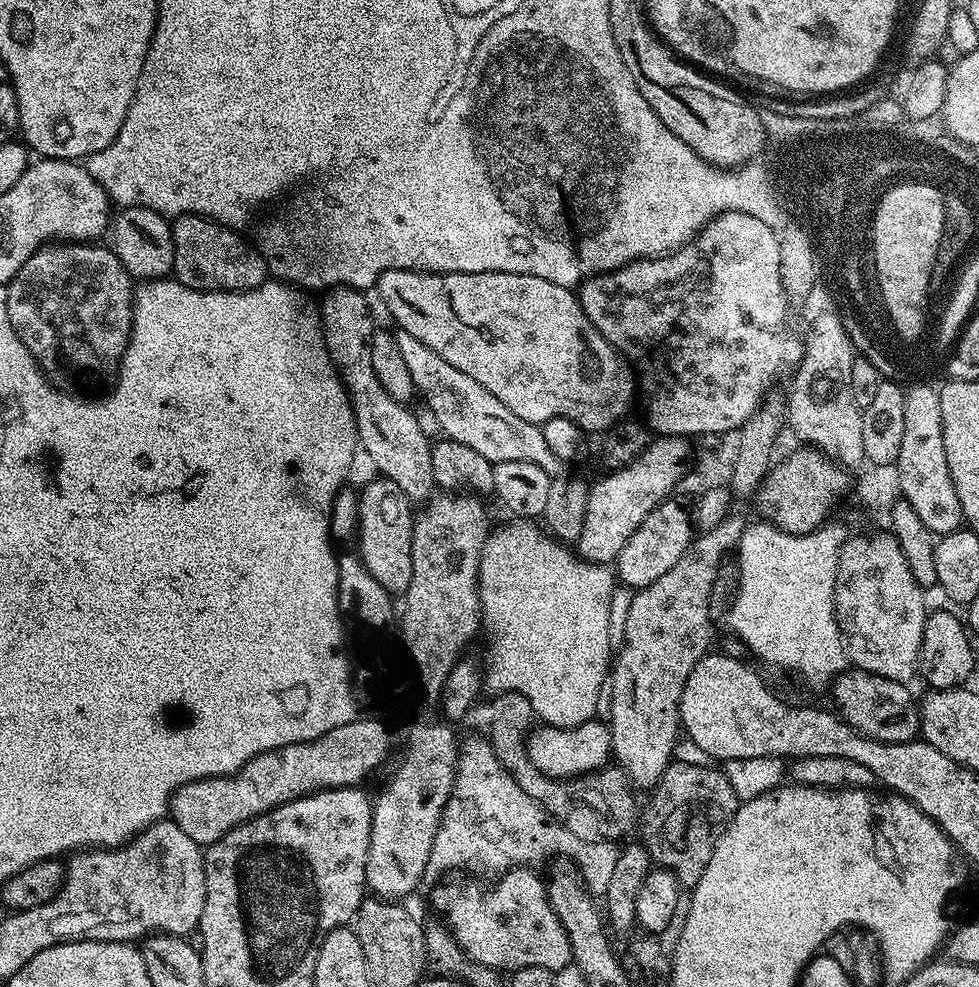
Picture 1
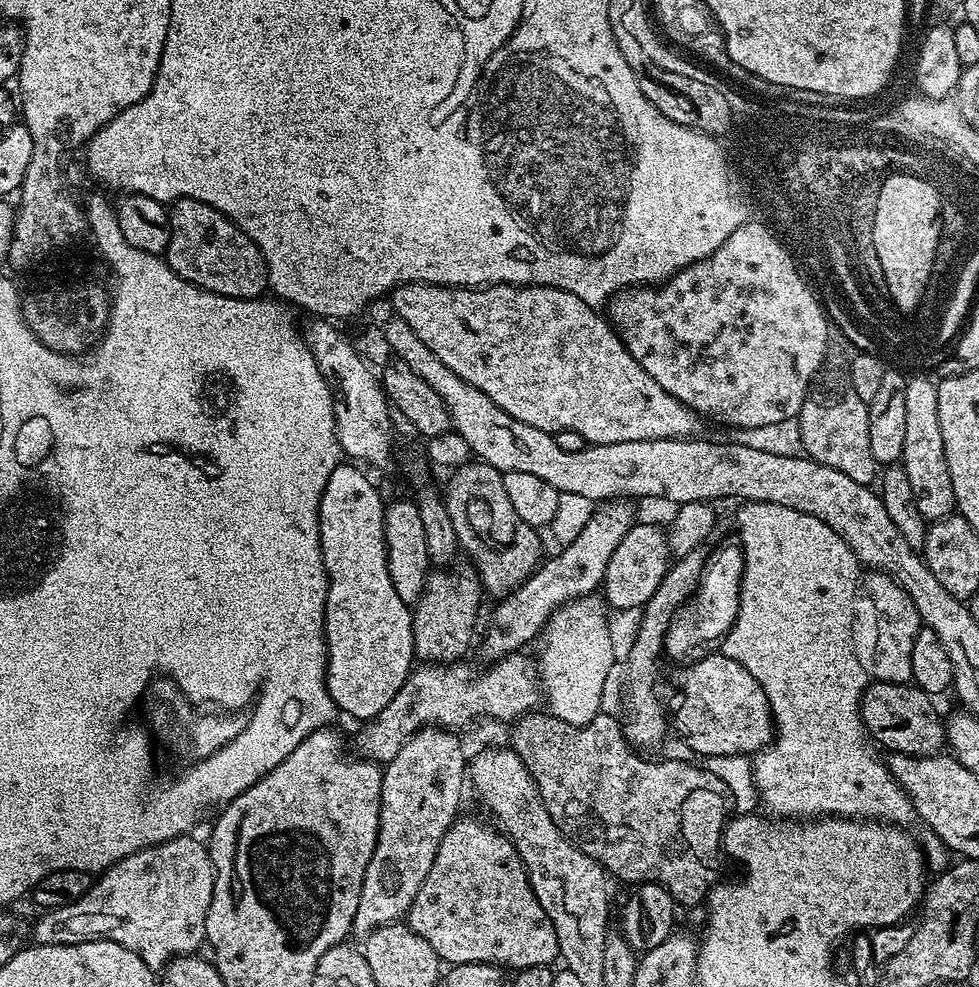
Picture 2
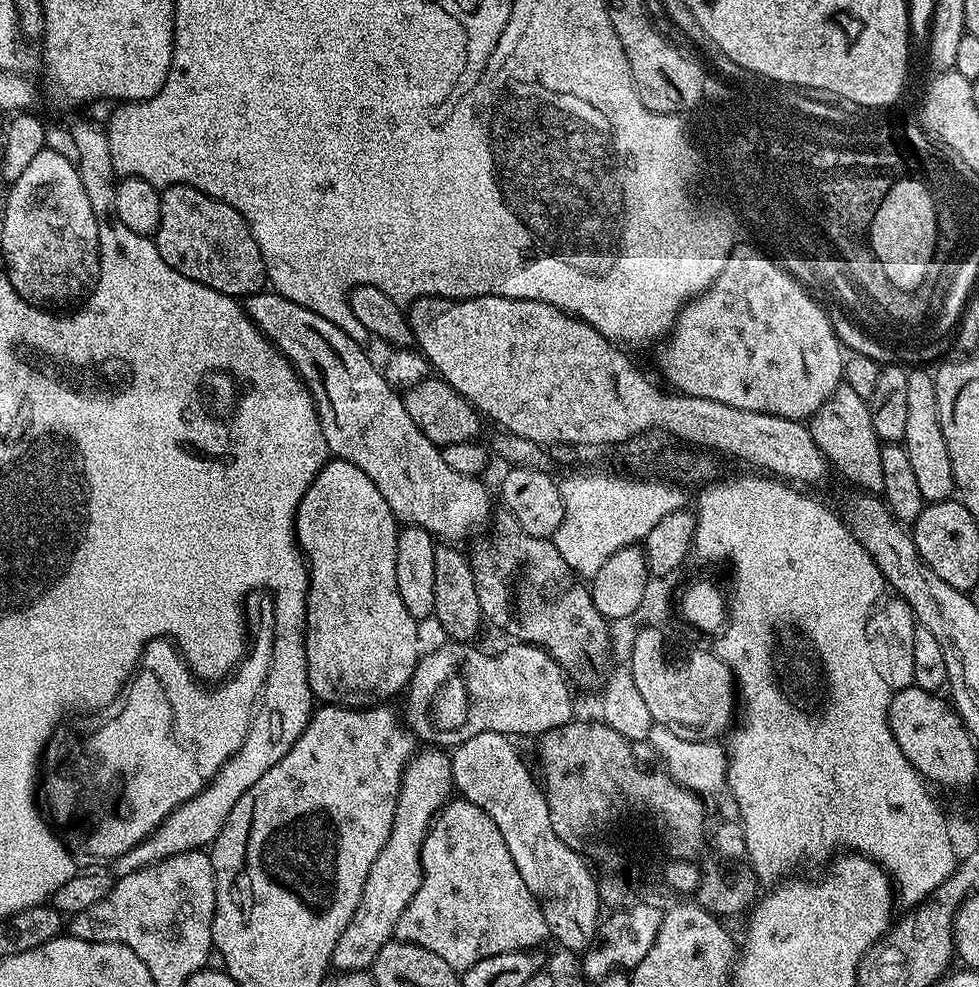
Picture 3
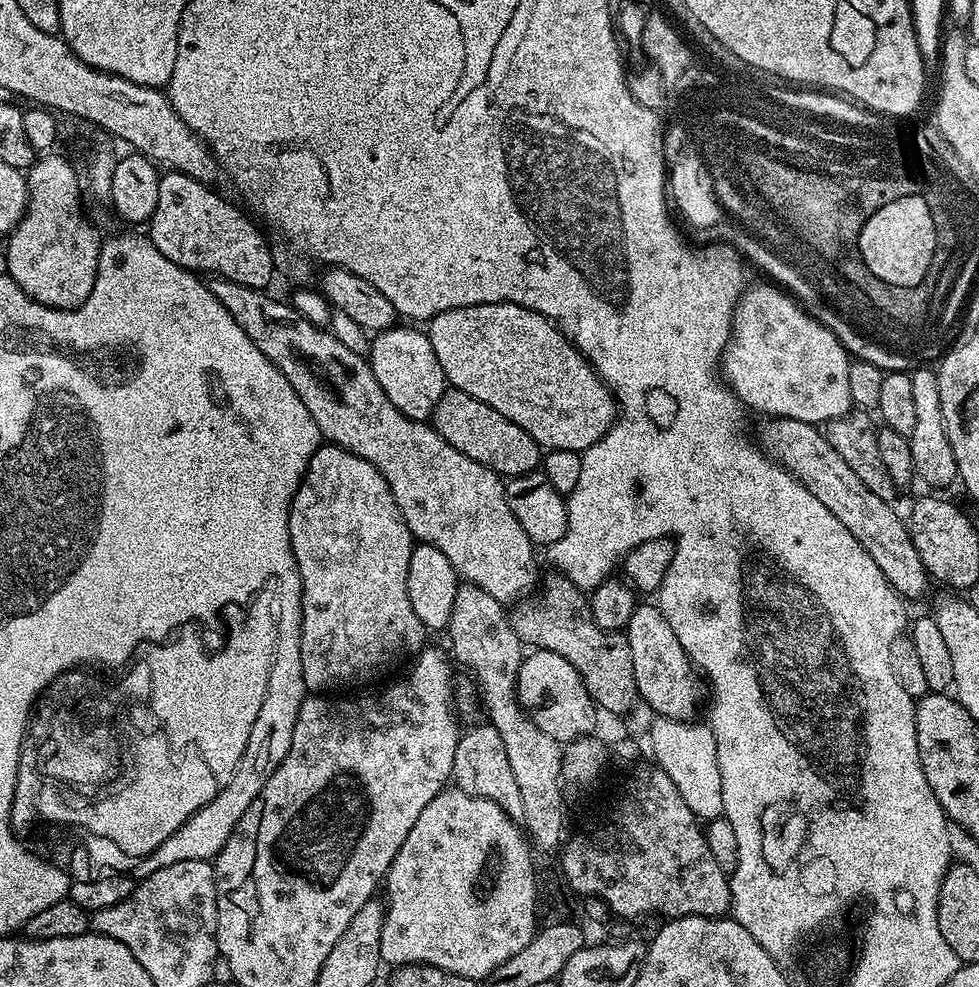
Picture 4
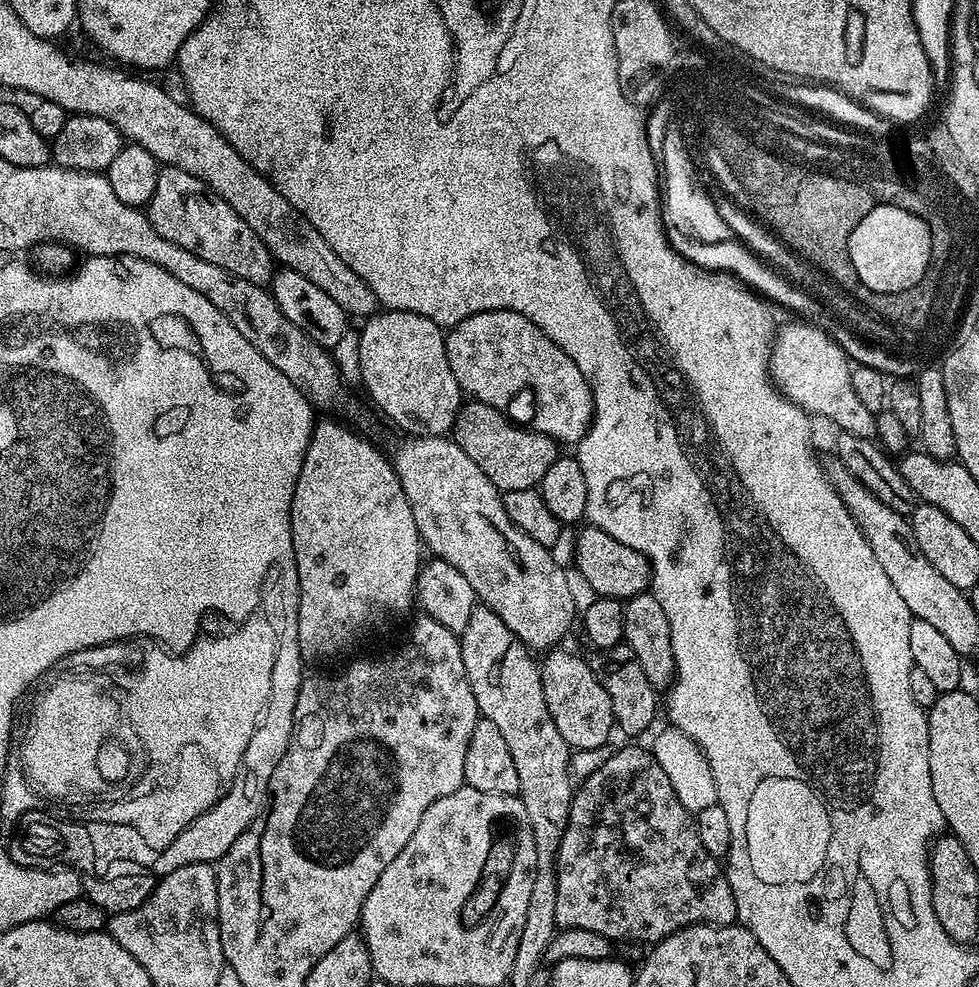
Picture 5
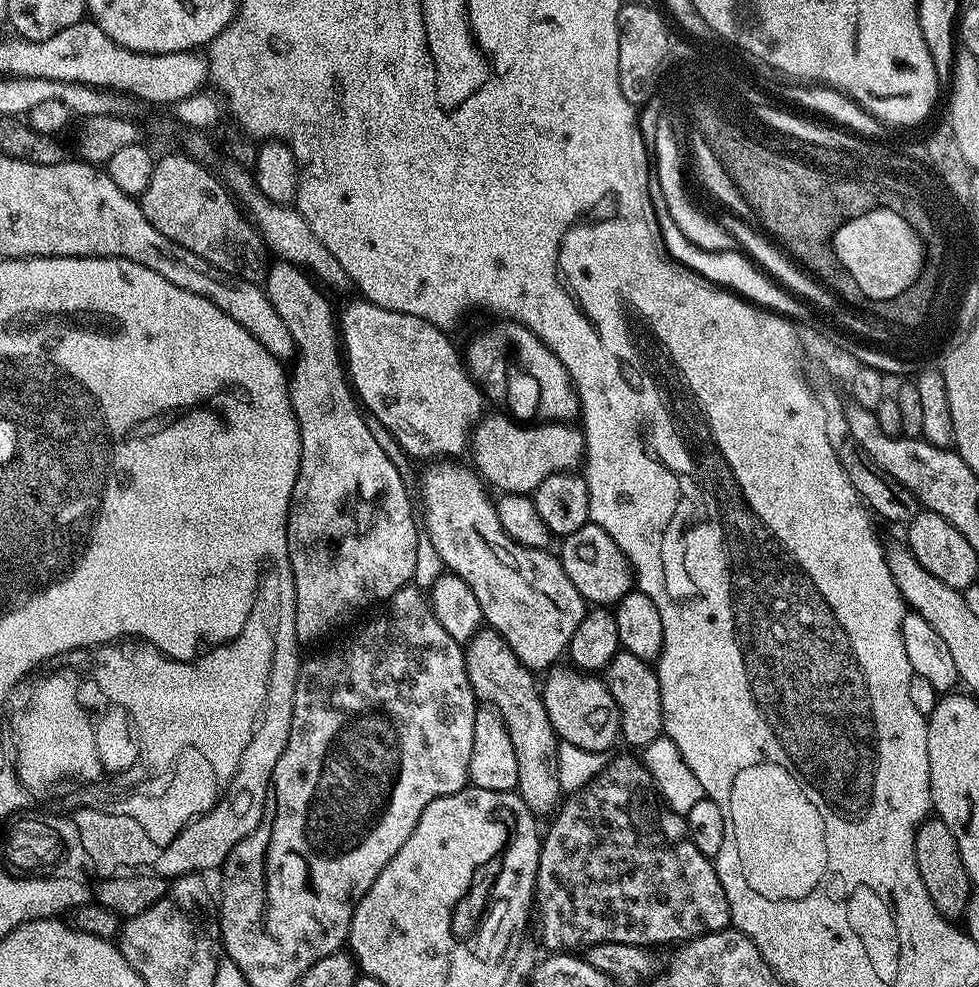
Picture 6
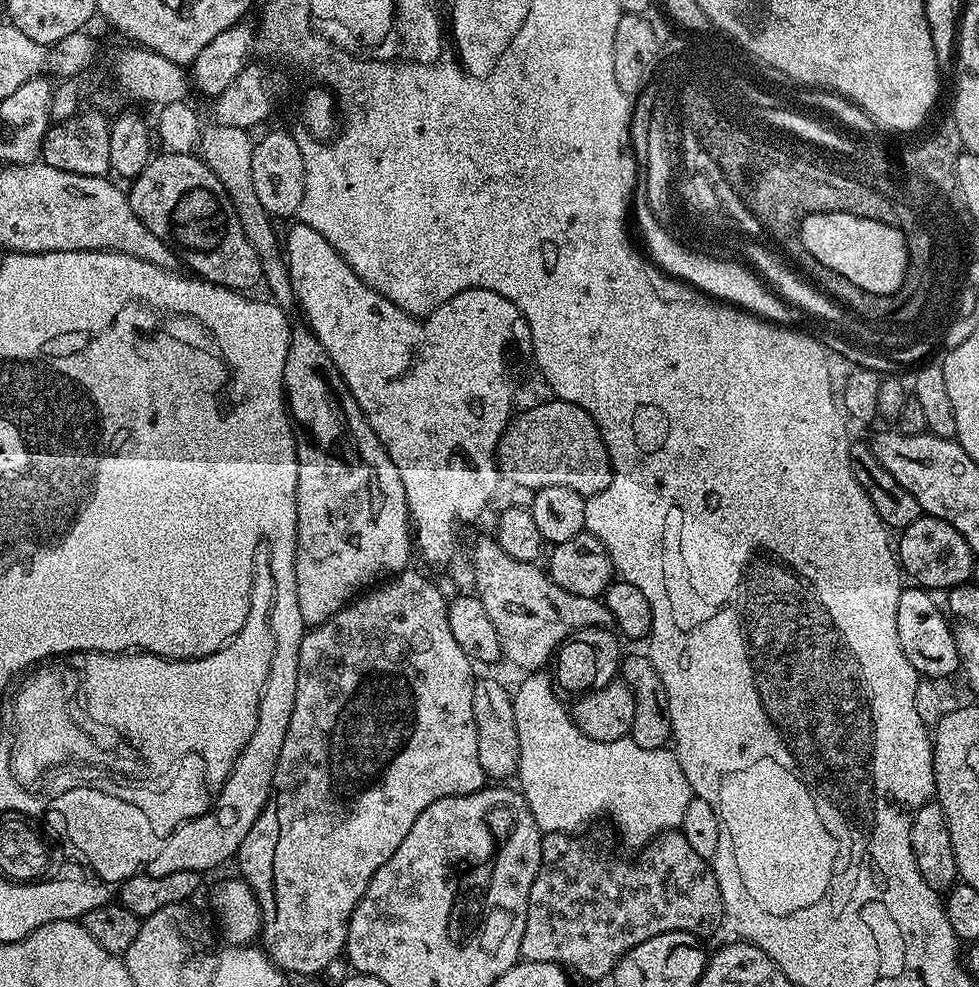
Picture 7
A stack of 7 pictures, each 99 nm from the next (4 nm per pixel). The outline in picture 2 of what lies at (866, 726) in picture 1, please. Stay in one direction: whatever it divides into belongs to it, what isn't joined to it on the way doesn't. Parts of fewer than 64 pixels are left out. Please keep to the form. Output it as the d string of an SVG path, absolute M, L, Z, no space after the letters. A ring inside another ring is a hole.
M876 680L869 683L860 700L860 713L873 741L881 749L888 748L889 753L901 752L907 756L934 756L945 747L946 724L931 703L928 693L911 683Z

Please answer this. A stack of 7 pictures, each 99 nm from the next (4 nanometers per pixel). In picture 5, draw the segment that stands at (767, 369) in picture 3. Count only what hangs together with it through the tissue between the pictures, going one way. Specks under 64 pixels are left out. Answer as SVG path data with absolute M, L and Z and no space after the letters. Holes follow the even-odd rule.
M796 323L800 324L784 324L781 328L779 325L778 331L775 333L772 353L768 359L768 374L772 378L772 383L779 388L785 398L794 402L804 413L812 415L813 412L816 416L825 416L830 423L840 427L841 433L867 440L873 439L876 436L876 417L870 410L866 410L866 406L862 406L858 394L854 394L854 386L850 382L852 368L844 349L815 324Z

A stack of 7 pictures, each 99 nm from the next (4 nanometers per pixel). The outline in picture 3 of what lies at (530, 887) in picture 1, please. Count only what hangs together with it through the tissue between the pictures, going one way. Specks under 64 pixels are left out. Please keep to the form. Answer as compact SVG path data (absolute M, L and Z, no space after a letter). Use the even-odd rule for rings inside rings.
M453 798L445 804L444 811L436 817L424 840L420 861L424 877L418 886L418 894L414 894L410 906L406 906L402 918L398 918L395 939L422 946L457 970L474 966L474 962L494 954L539 949L539 944L549 939L550 933L540 904L534 894L530 894L530 886L522 882L522 874L518 874L518 866L514 866L510 850L506 850L502 830L498 830L490 814L474 806L474 802Z

